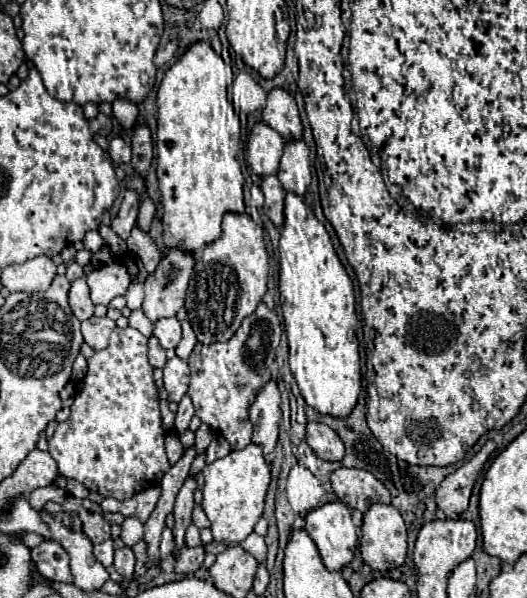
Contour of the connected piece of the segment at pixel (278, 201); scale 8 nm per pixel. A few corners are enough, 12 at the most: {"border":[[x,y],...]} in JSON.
{"border":[[276,175],[262,177],[264,215],[284,223],[284,195]]}

